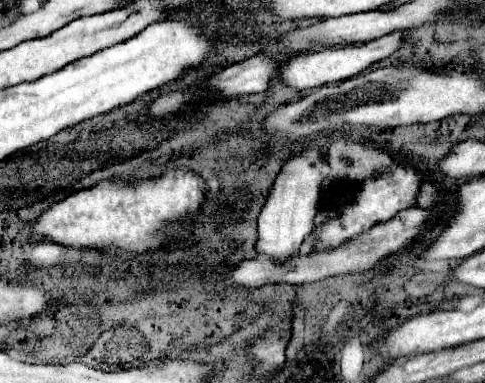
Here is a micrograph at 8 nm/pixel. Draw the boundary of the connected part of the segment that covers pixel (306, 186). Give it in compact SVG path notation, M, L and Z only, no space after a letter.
M307 149L285 163L259 215L259 253L267 255L269 259L285 259L285 255L299 251L303 239L313 231L313 217L319 205L319 187L323 181L323 165L325 163L319 149Z

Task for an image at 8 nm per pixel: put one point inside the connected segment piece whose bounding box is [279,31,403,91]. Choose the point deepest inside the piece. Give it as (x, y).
(333, 64)

